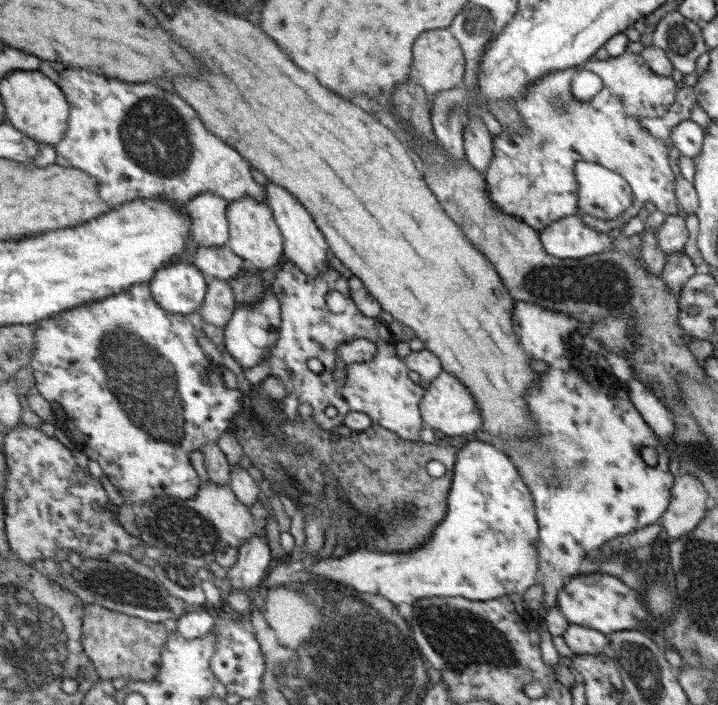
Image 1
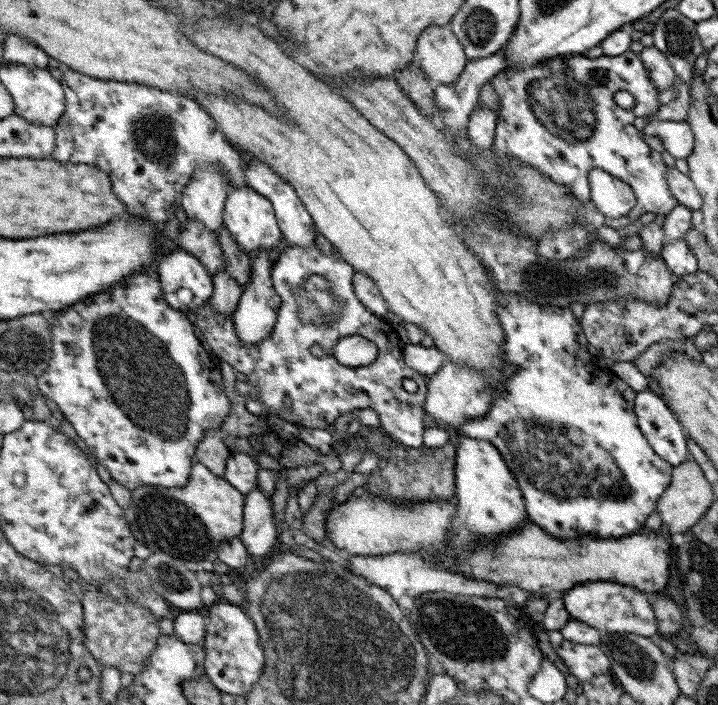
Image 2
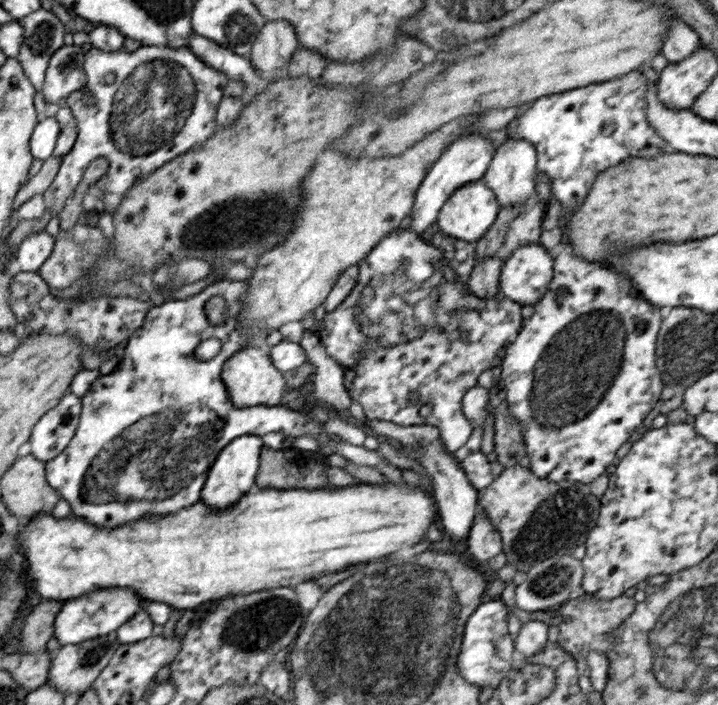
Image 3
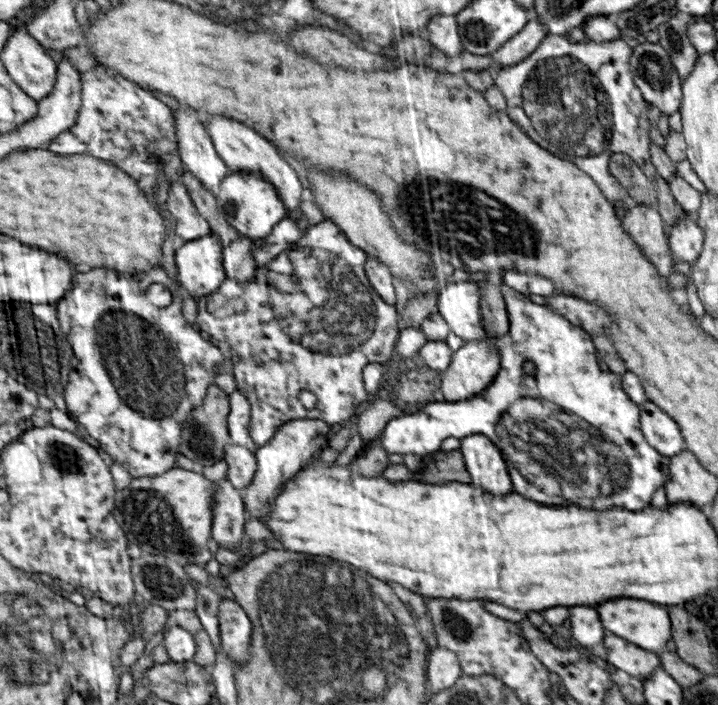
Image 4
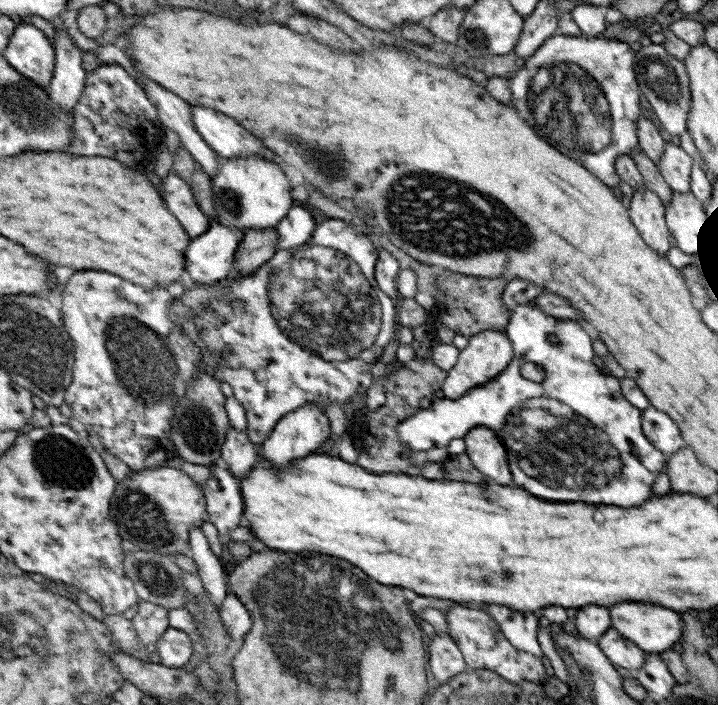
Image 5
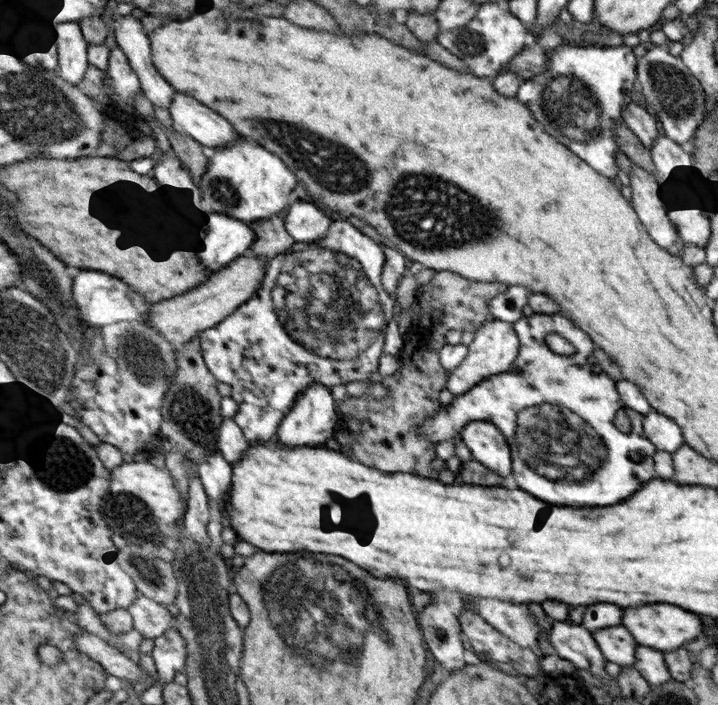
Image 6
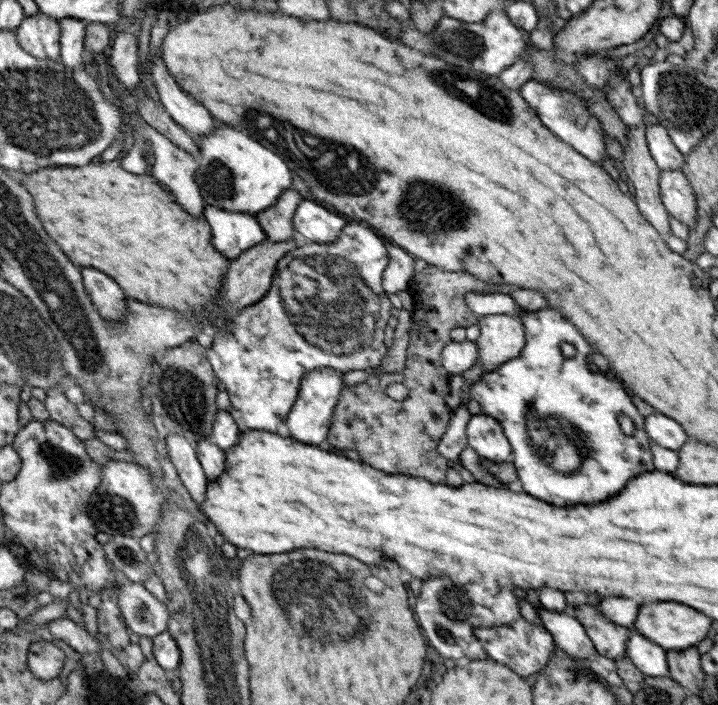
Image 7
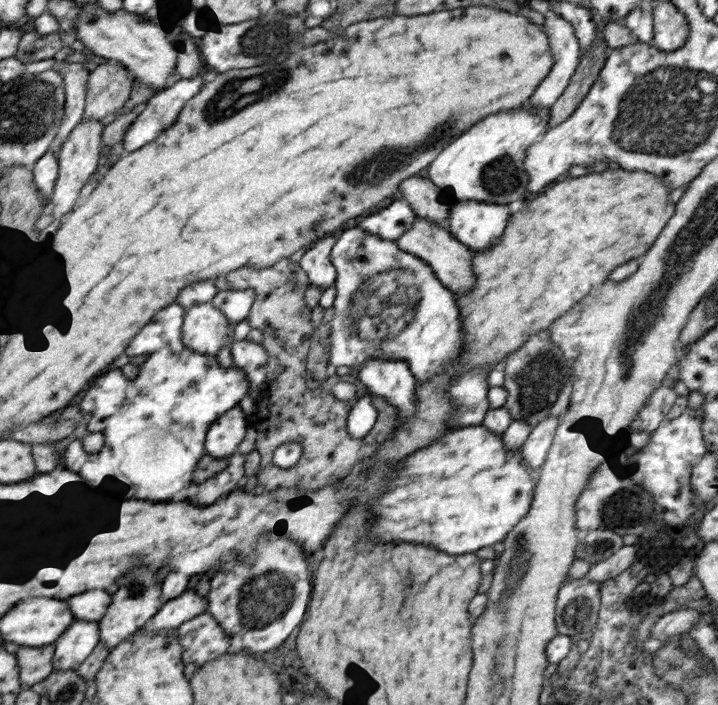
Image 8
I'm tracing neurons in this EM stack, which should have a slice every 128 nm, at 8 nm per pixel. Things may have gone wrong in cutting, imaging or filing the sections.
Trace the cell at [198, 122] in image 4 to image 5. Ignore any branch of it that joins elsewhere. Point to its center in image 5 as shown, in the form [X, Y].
[178, 115]

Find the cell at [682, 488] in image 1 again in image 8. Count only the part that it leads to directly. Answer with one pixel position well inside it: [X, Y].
[9, 461]

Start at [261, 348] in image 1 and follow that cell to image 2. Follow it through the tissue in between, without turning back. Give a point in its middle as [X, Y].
[255, 320]

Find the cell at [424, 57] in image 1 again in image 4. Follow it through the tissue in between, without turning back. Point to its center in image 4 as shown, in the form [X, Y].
[444, 34]

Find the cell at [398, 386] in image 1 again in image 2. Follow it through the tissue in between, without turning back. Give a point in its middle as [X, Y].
[319, 305]

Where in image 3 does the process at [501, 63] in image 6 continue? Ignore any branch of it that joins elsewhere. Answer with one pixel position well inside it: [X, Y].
[223, 17]

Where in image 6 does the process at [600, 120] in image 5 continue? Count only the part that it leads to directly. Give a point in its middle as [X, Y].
[586, 89]

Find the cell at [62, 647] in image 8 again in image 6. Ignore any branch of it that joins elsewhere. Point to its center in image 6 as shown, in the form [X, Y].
[650, 661]

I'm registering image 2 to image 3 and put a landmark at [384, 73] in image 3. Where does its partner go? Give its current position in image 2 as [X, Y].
[333, 73]

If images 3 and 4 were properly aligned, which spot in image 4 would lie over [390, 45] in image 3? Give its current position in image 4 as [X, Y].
[327, 45]

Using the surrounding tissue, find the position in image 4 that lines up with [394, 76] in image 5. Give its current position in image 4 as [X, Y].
[394, 76]

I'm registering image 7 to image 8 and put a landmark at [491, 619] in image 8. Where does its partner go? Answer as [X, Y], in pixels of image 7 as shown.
[226, 619]

